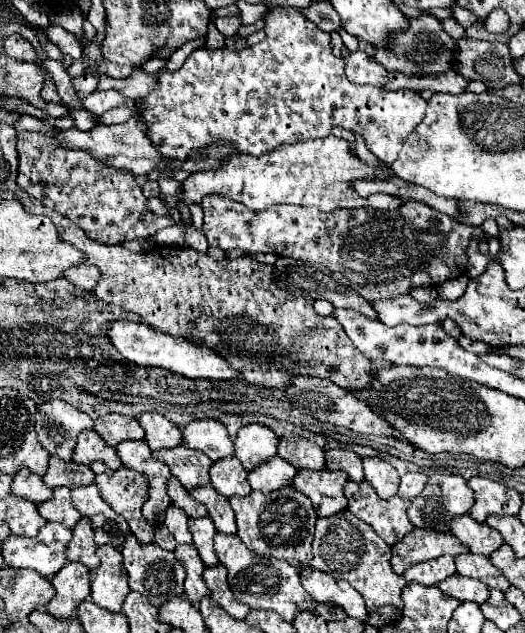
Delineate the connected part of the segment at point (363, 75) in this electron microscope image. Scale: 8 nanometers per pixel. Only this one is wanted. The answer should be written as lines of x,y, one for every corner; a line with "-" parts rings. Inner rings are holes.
361,49
345,57
345,75
357,85
381,87
387,81
387,71

